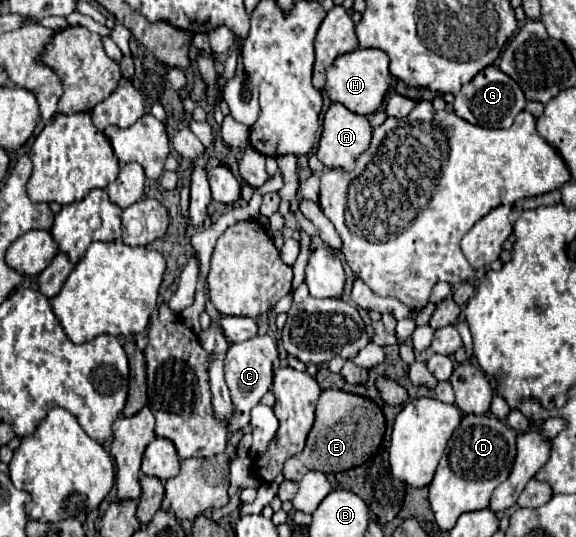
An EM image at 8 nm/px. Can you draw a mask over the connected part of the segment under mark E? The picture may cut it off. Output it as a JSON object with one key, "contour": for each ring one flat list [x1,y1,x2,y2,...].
{"contour":[[325,389,317,401,315,425,307,437,307,445,299,455,293,455,283,469,287,481,299,483,311,469,323,473,339,473,365,463,381,447,385,435,385,417,381,409,359,395,345,393,339,389]]}

